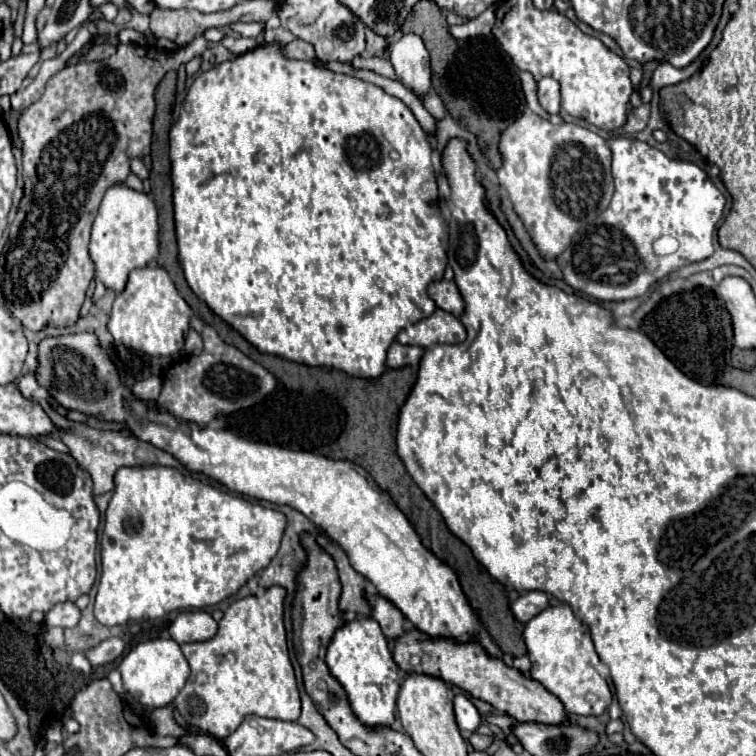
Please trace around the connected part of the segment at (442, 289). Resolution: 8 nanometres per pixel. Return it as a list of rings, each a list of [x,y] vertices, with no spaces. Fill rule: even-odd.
[[[434,281],[432,285],[428,285],[428,295],[436,301],[436,305],[456,317],[460,317],[464,313],[464,301],[462,295],[456,287],[454,281]]]

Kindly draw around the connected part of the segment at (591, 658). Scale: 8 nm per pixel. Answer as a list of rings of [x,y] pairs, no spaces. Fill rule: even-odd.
[[[562,603],[548,607],[530,619],[524,627],[524,641],[528,647],[528,657],[532,661],[532,679],[540,681],[552,695],[556,695],[568,713],[602,715],[608,709],[612,693],[606,679],[602,679],[596,671],[596,663],[600,659],[594,651],[588,627],[576,619],[568,605]]]

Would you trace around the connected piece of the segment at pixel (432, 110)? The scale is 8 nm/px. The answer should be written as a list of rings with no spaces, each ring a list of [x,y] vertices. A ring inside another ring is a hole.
[[[430,93],[428,97],[424,97],[422,105],[428,109],[428,113],[434,119],[444,119],[446,117],[446,109],[444,109],[444,105],[442,105],[442,101],[440,101],[440,97],[436,93]]]

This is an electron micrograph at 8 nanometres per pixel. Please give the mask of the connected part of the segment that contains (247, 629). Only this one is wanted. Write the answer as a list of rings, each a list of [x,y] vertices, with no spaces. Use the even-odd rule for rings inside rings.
[[[270,587],[262,597],[244,597],[234,601],[218,623],[218,633],[202,643],[182,643],[180,649],[190,663],[190,677],[184,689],[174,699],[178,713],[184,721],[208,735],[214,735],[218,741],[232,735],[246,715],[270,717],[280,721],[296,721],[300,717],[300,693],[294,679],[294,669],[288,657],[286,629],[282,621],[282,601],[286,591],[282,587]]]

